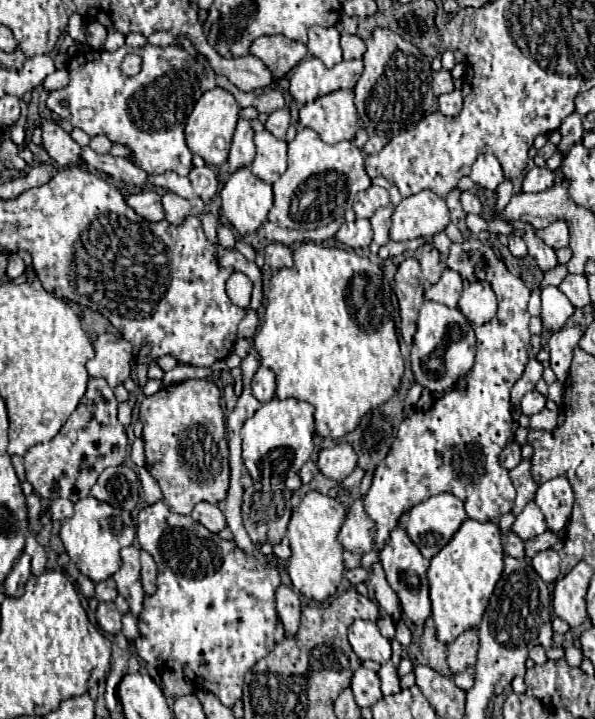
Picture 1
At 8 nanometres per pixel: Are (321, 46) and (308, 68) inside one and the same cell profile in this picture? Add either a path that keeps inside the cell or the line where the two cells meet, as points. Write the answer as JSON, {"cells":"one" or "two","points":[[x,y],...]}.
{"cells":"two","points":[[309,55],[317,57],[317,59],[321,59],[321,61],[328,68],[334,67],[335,65],[337,65],[337,63],[340,63],[342,60]]}

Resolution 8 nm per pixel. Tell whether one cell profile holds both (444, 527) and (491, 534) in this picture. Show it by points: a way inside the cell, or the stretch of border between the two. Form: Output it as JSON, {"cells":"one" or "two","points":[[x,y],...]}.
{"cells":"two","points":[[430,560],[449,543],[457,529],[463,524],[463,521],[468,518]]}

